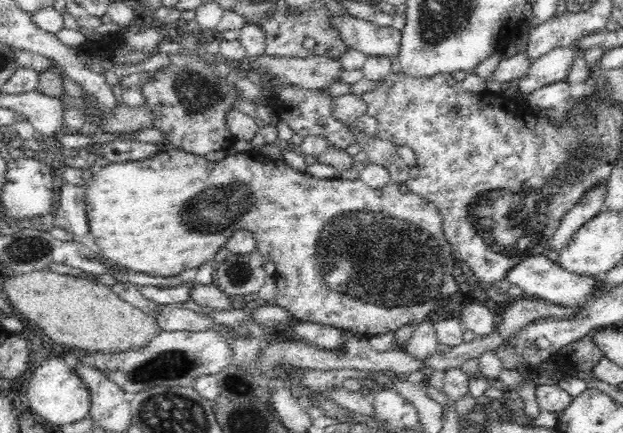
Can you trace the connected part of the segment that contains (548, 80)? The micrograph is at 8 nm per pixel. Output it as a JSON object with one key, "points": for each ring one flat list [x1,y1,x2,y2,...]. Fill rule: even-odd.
{"points":[[558,47,535,59,524,77,519,78,520,93,525,96,535,89,566,81,574,63,574,52,572,48]]}

